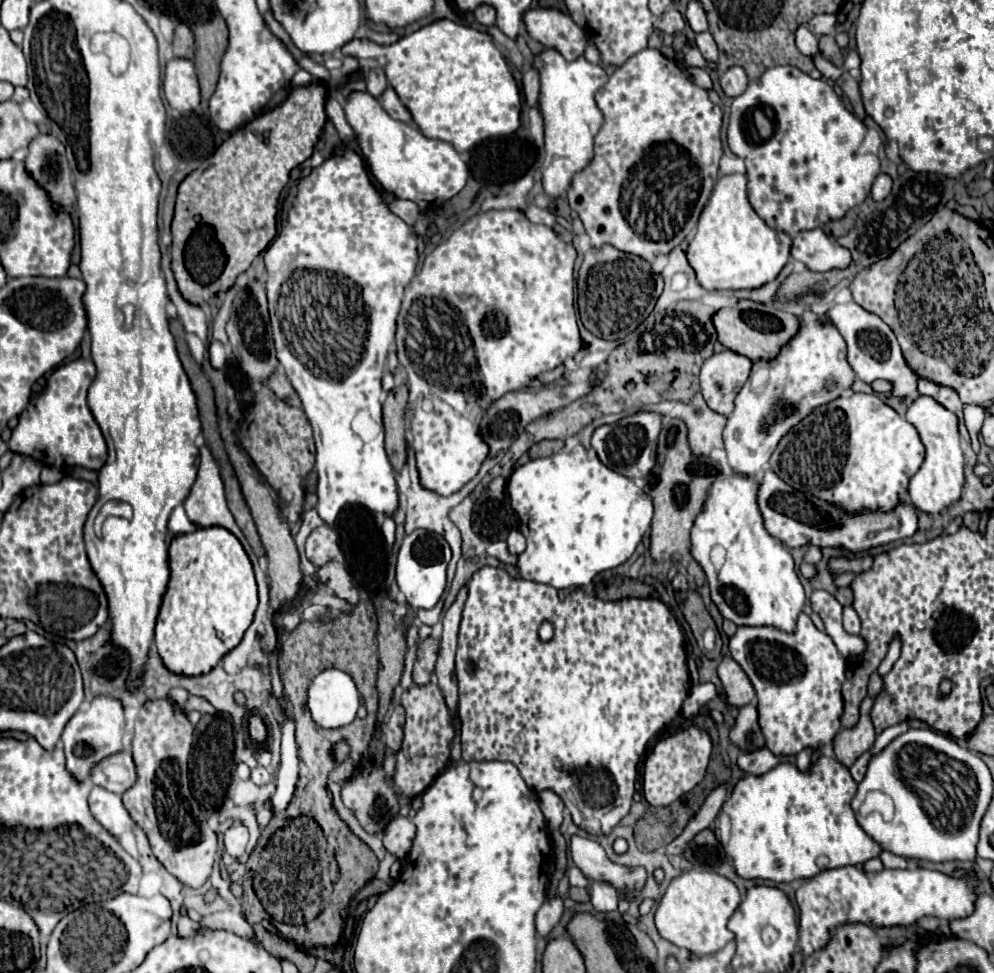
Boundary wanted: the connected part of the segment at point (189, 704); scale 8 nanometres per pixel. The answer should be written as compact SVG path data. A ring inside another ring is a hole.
M190 695L185 705L183 706L183 710L187 712L191 712L193 710L197 710L202 714L211 714L214 715L217 713L216 709L203 697L197 697Z

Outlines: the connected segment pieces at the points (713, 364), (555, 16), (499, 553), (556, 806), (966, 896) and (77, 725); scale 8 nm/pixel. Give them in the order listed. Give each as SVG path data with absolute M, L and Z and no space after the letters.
M724 349L704 361L700 369L700 387L710 409L722 415L732 413L734 397L748 381L752 361L736 351Z
M530 9L524 13L524 25L532 39L556 49L566 61L576 61L586 51L584 31L558 9Z
M494 541L494 543L490 543L490 547L488 547L488 555L496 557L496 559L500 559L500 561L504 561L504 563L512 563L512 565L516 563L516 557L508 553L504 541Z
M542 791L538 799L540 799L540 809L548 821L548 827L558 829L562 823L562 811L564 811L562 799L554 791Z
M838 867L838 869L820 871L820 875L806 879L798 885L800 885L796 889L796 903L800 909L800 929L798 929L800 941L798 941L798 945L806 957L824 949L830 943L832 931L838 927L858 925L858 923L864 923L872 929L896 927L896 925L908 927L908 925L914 925L924 915L934 915L938 919L950 921L950 919L970 915L974 909L974 899L976 899L976 891L974 891L972 883L962 881L962 879L954 879L954 877L948 877L940 871L932 871L932 869L924 869L924 867L884 869L880 873L868 873L868 871L858 869L858 867Z
M100 695L92 699L90 707L86 711L78 711L66 725L62 733L64 753L66 753L66 769L76 781L88 781L92 769L106 757L112 757L120 751L124 751L122 737L126 733L126 717L124 707L118 699Z

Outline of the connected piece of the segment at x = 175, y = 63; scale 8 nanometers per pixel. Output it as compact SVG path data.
M170 59L164 71L164 95L172 109L190 113L200 105L200 87L194 63L188 59Z

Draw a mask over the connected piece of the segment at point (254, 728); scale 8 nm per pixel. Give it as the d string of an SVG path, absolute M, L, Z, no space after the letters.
M252 717L248 723L248 733L254 743L264 743L266 741L266 725L262 723L260 717Z

